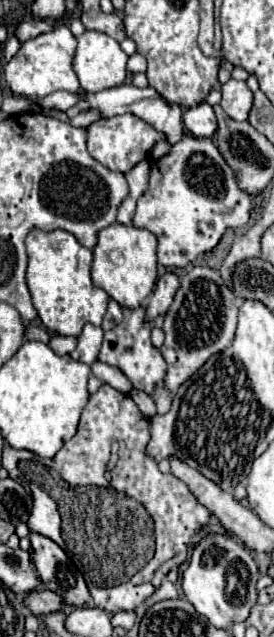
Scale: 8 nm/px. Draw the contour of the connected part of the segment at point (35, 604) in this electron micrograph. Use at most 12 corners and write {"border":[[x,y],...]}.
{"border":[[51,590],[25,594],[25,606],[33,616],[63,608]]}

